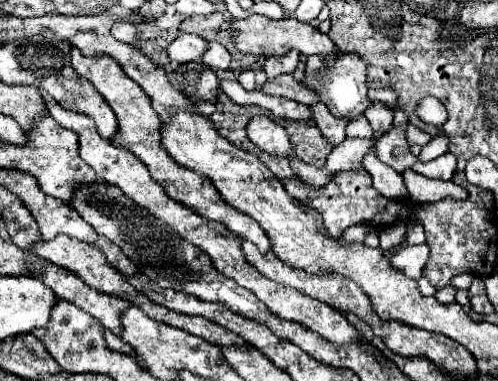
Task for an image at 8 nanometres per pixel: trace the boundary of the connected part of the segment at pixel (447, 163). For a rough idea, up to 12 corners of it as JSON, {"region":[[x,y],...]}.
{"region":[[445,153],[429,163],[417,161],[415,173],[451,179],[457,159]]}

